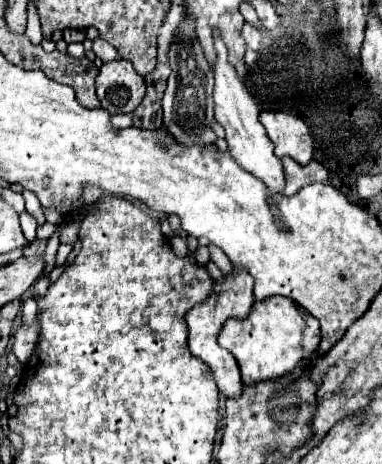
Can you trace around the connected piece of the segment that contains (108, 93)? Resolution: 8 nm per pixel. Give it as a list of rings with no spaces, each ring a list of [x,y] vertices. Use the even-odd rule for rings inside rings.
[[[115,60],[101,66],[97,76],[97,98],[111,114],[133,112],[145,96],[145,82],[129,60]]]

